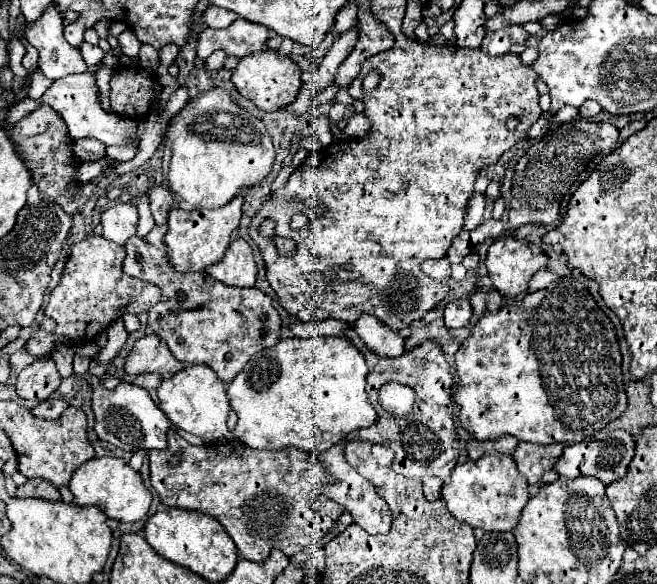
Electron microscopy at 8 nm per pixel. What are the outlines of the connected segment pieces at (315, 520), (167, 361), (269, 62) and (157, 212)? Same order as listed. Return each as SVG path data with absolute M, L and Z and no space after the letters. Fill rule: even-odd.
M169 430L167 440L169 446L165 450L149 452L151 484L159 492L161 502L171 508L197 510L217 518L237 544L241 558L263 562L273 548L293 556L321 540L325 530L331 530L345 510L323 494L323 486L335 478L319 466L315 456L299 448L267 452L243 446L239 440L221 446L193 446L179 438L175 430ZM175 450L181 462L171 466L169 458L175 456ZM271 508L281 510L277 514L279 520L255 526L257 514Z
M147 334L139 338L131 354L127 356L127 364L125 364L127 374L157 372L163 376L173 376L181 368L183 364L177 358L173 358L167 342L163 342L163 338L159 338L157 334Z
M261 50L241 58L231 78L237 92L249 98L259 110L275 112L295 100L301 86L301 68L297 66L297 62L293 62L289 56L281 56L277 50Z
M155 186L155 188L149 190L147 196L149 196L149 204L151 204L151 212L153 212L155 224L157 226L165 226L165 214L173 206L171 194L167 194L167 190L163 190L161 186Z

